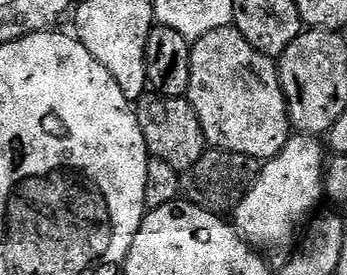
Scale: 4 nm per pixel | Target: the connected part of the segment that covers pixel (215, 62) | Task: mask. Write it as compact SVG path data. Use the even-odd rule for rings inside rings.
M235 25L206 32L206 36L195 39L191 47L190 84L186 97L194 112L198 112L205 143L218 150L229 150L257 160L267 160L280 154L294 131L288 118L288 105L284 99L277 63L267 54L253 48L246 36L236 30Z

